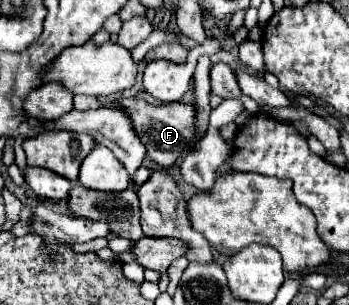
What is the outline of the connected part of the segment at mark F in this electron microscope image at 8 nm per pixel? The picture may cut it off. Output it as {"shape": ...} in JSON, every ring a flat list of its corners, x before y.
{"shape":[[118,99,118,107,130,117,132,127,136,135,140,135,140,141,146,145,148,157,158,163,160,167,168,169,176,163,176,159,190,149,192,139,194,139,194,105,184,105,184,103,168,103,168,105,150,105,144,99]]}

